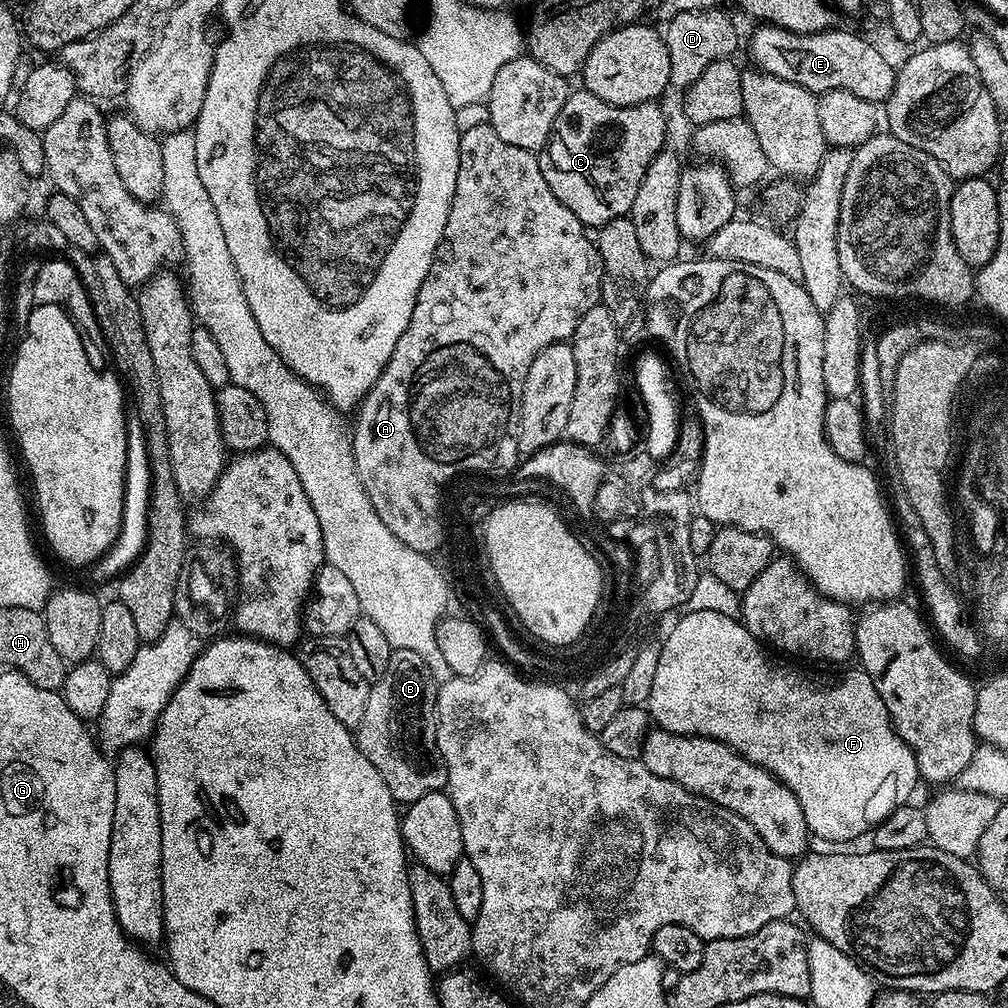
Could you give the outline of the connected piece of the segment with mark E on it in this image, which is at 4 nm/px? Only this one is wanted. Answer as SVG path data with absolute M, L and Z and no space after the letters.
M764 24L752 36L748 44L748 52L757 69L766 74L774 74L774 78L782 78L786 82L794 82L813 94L830 90L850 90L850 94L858 94L858 98L866 98L871 104L879 105L887 101L888 95L896 85L897 69L871 44L852 32L791 32L779 28L776 24Z

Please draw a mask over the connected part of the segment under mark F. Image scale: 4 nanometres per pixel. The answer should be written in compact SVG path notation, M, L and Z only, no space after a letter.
M701 610L698 613L684 612L681 617L660 644L658 671L646 705L651 723L655 727L664 728L679 736L705 736L729 744L739 756L744 756L750 762L765 768L767 772L774 773L792 791L794 798L798 798L802 812L806 814L806 826L813 837L821 836L824 840L852 840L863 832L864 835L871 833L898 805L909 803L913 799L912 791L920 780L916 759L910 746L906 746L904 739L896 733L896 727L892 725L892 719L888 716L878 690L874 690L870 674L863 670L844 672L836 681L823 680L820 676L803 676L798 669L791 668L788 664L771 664L764 653L765 645L754 634L750 634L750 630L735 616Z

